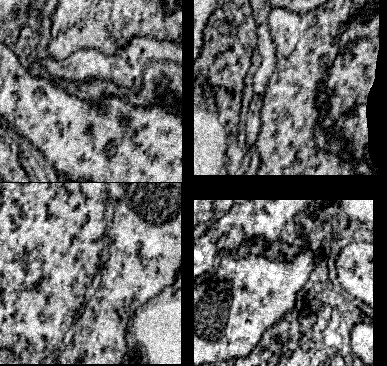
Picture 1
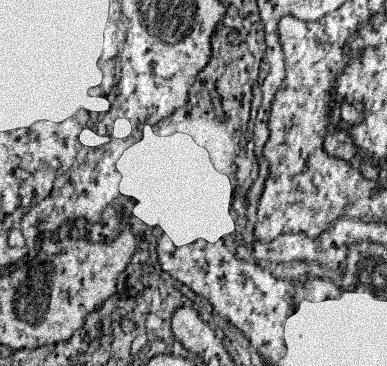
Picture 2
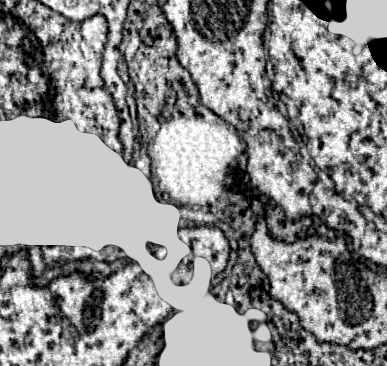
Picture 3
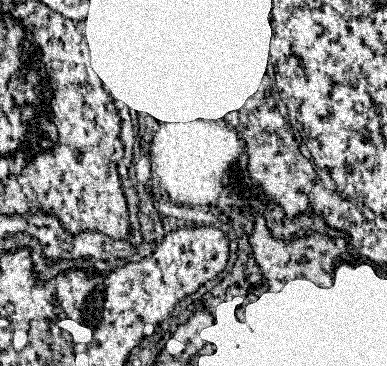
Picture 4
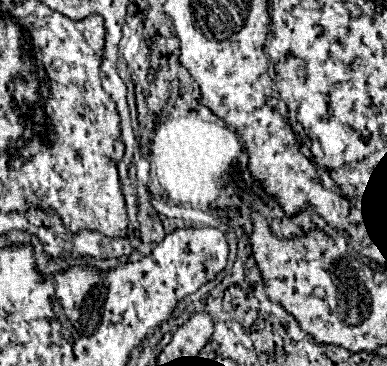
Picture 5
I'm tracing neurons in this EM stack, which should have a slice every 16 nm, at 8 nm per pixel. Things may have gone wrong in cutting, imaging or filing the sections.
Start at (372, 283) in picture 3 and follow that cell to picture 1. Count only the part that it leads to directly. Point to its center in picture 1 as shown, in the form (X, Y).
(224, 318)

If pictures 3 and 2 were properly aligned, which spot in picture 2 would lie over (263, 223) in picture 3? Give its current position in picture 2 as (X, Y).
(123, 223)

